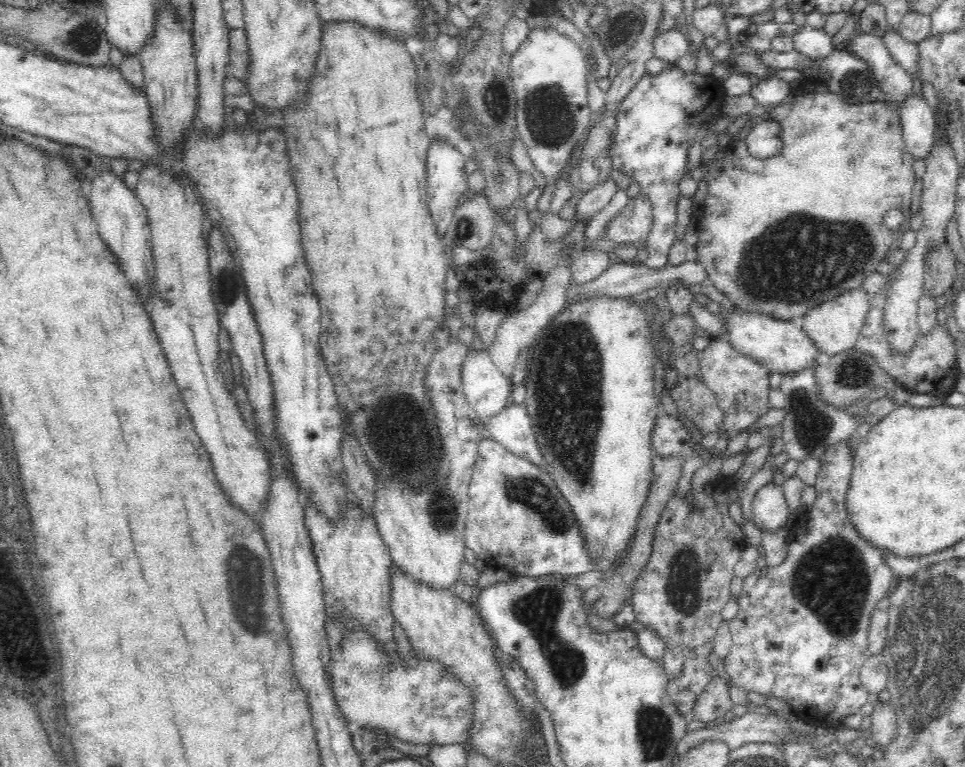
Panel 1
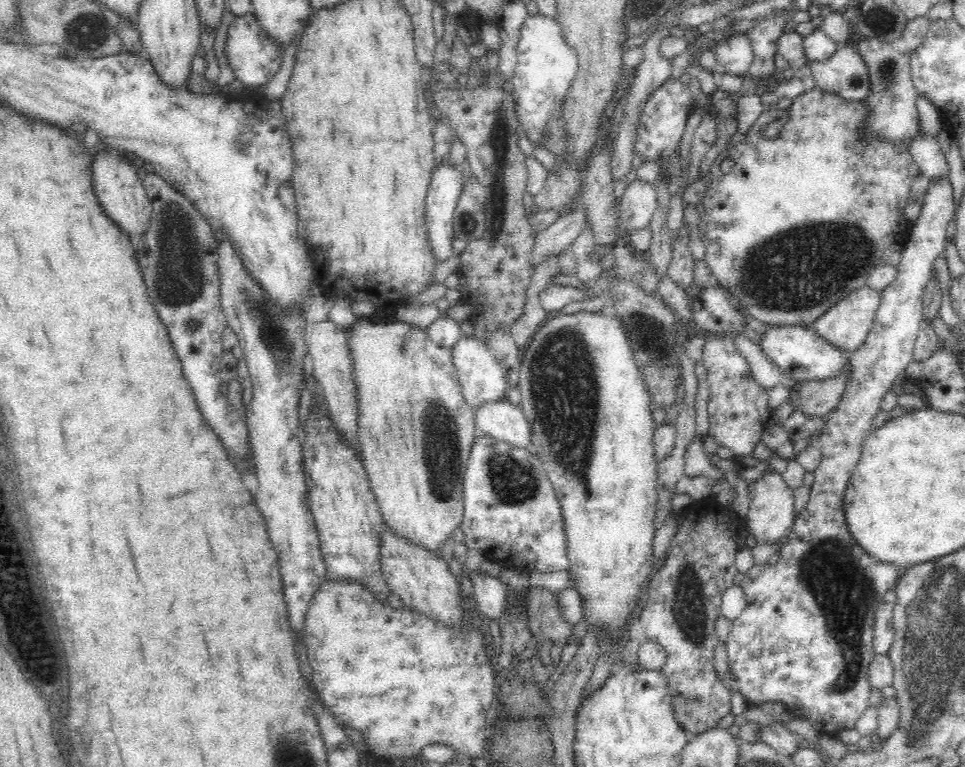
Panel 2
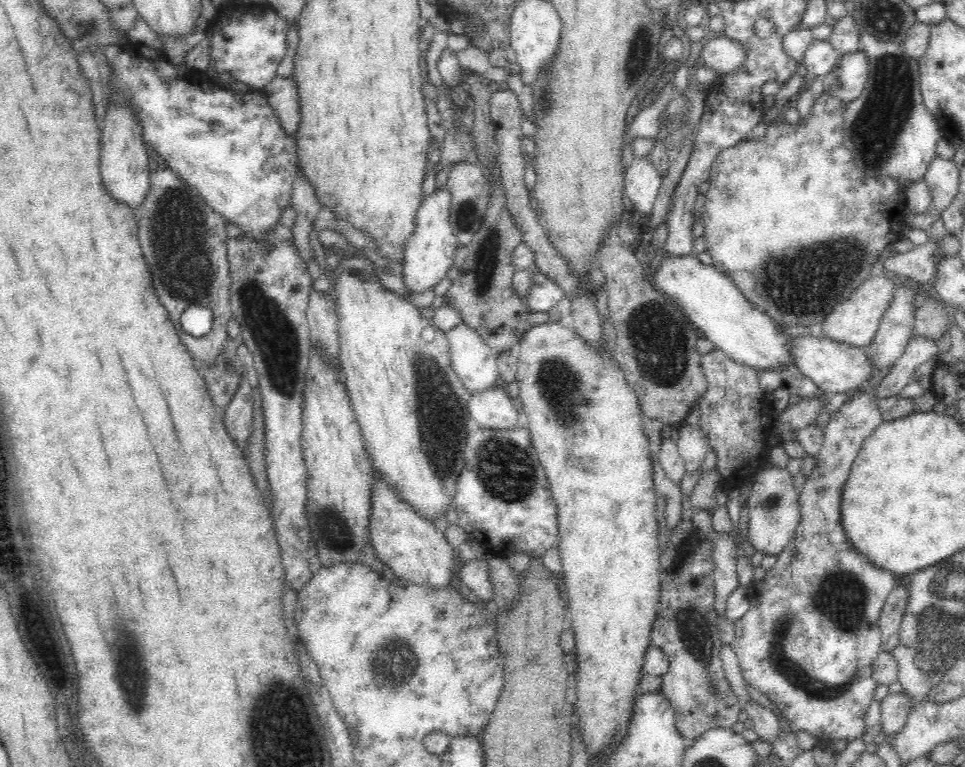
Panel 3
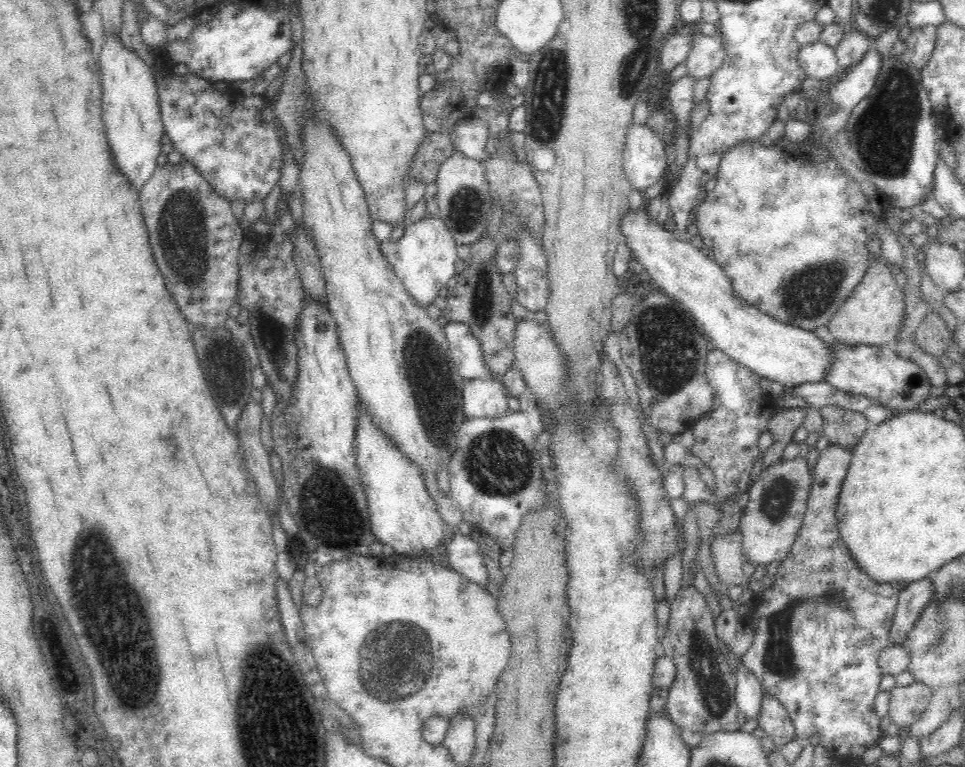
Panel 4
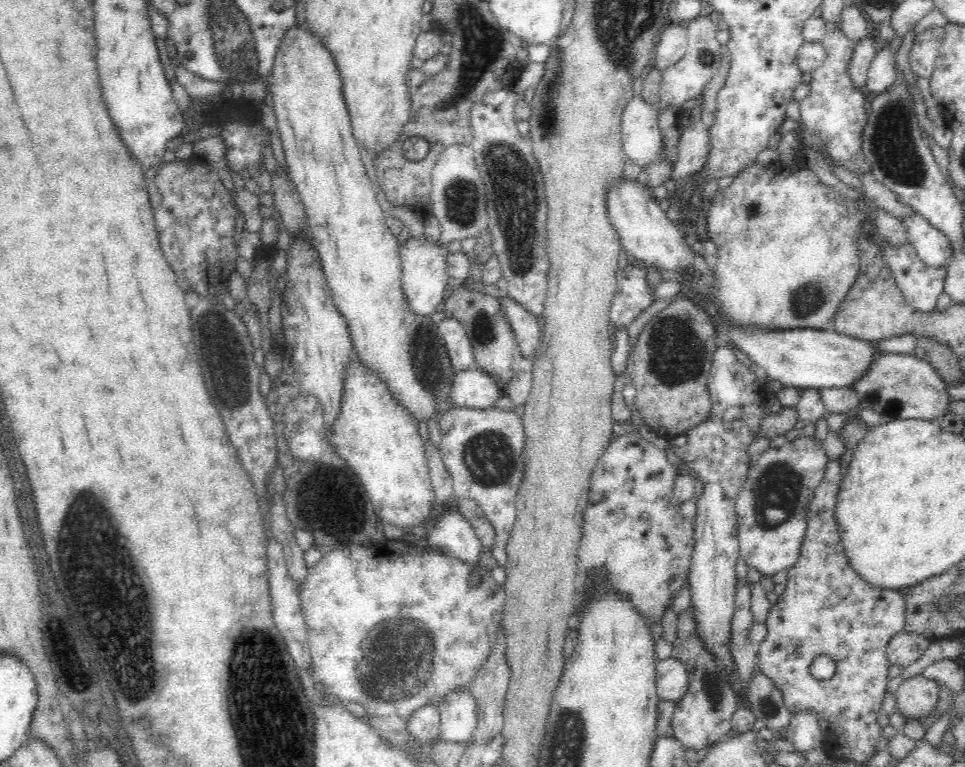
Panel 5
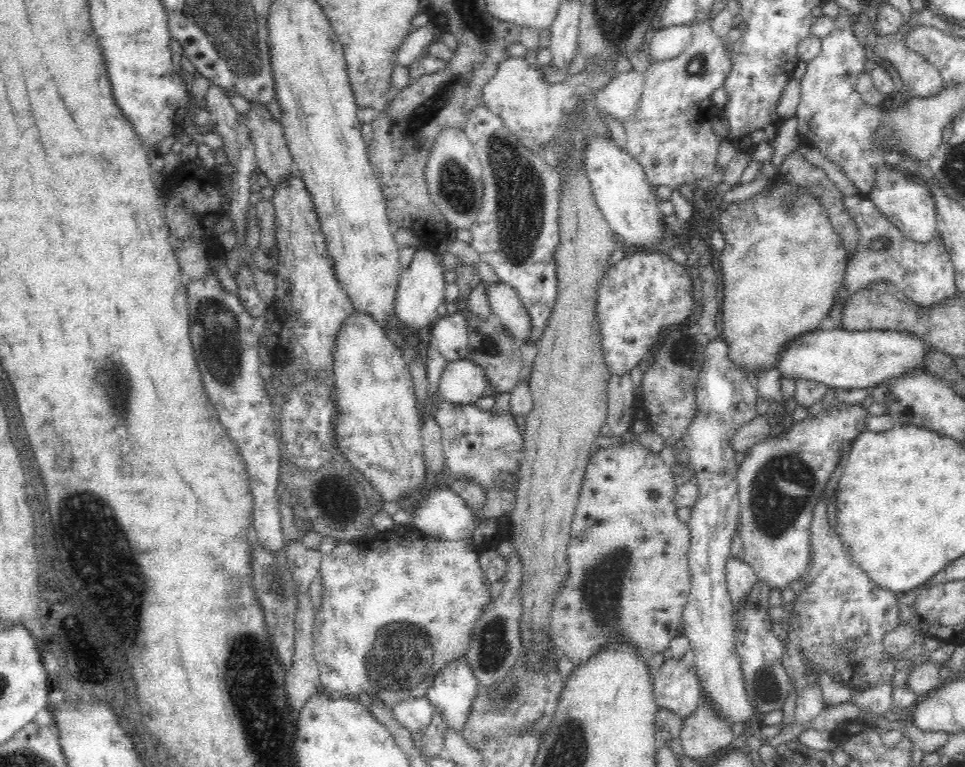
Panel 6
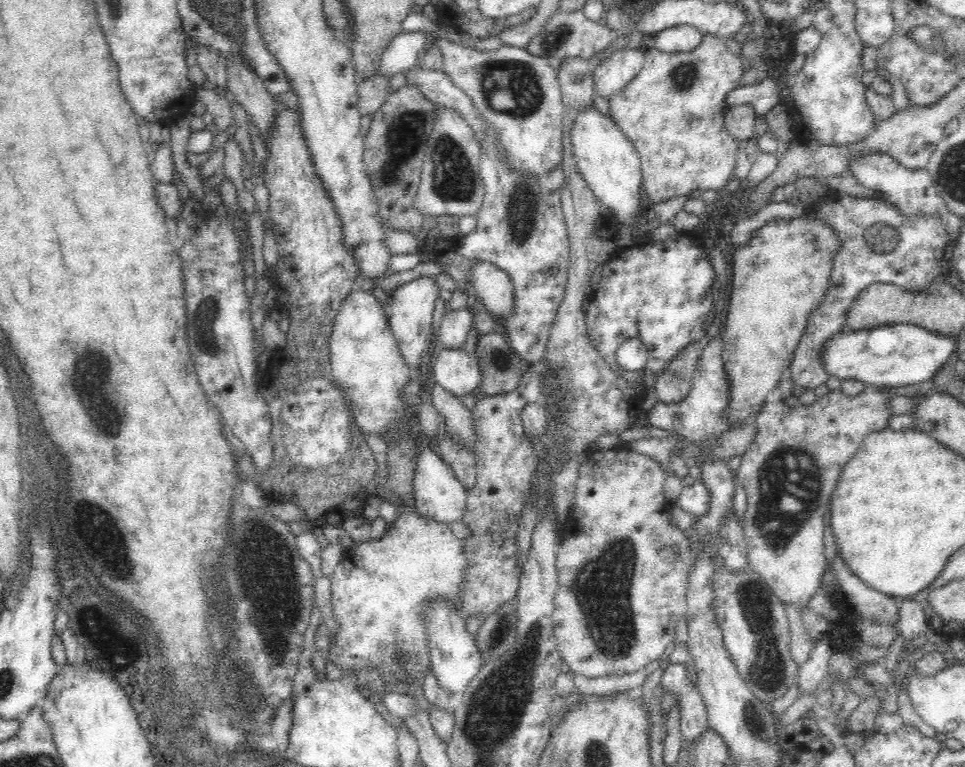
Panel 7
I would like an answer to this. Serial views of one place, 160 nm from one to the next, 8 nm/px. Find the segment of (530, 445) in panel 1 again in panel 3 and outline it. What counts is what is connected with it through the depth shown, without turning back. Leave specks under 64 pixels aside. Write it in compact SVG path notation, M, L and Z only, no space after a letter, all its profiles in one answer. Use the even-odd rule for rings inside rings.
M497 385L482 392L470 395L467 402L468 412L471 414L472 427L480 429L510 429L522 427L518 425L519 407L518 403L508 396L505 386Z

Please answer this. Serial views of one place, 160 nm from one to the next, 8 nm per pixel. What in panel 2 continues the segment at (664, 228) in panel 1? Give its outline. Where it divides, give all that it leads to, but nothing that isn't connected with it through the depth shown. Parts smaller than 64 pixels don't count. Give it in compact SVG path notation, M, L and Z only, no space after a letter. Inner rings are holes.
M668 76L644 102L642 113L638 116L636 126L636 140L634 140L634 154L637 154L643 162L654 161L660 168L657 183L672 183L675 178L670 168L674 159L678 158L680 139L687 125L691 114L695 111L695 103L692 92L687 84L682 83L678 78Z

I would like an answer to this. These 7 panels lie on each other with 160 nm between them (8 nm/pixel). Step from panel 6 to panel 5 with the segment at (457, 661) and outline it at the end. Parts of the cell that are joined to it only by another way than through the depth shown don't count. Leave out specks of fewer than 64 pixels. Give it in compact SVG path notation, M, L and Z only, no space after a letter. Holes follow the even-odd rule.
M469 687L450 689L435 705L440 717L439 735L444 742L464 743L472 738L477 726L477 704Z

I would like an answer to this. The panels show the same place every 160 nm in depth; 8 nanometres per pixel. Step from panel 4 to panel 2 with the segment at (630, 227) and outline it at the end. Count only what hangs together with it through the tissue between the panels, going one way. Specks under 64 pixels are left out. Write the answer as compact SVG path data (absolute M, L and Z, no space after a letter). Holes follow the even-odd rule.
M696 288L690 292L691 311L694 314L696 324L704 330L714 330L718 334L724 336L724 332L744 332L744 320L746 316L740 314L738 310L734 310L734 306L730 304L730 294L726 288L708 288L704 292L698 292Z

